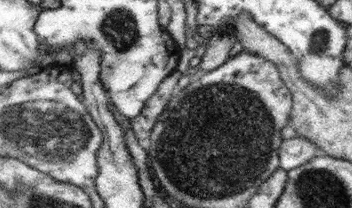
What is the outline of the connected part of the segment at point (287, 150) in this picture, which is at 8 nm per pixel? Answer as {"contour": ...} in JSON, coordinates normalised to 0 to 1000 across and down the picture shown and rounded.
{"contour":[[[866,659],[810,668],[790,702],[793,803],[818,822],[920,740],[889,678]]]}

